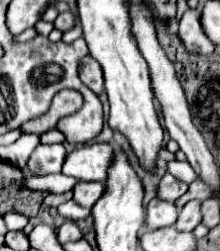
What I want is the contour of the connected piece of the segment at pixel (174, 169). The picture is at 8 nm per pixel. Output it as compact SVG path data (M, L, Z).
M171 160L171 162L167 162L167 172L171 172L177 180L181 180L181 182L193 182L195 178L197 178L197 174L193 172L193 168L189 166L189 162L187 160L183 160L183 162L179 162L179 160Z

